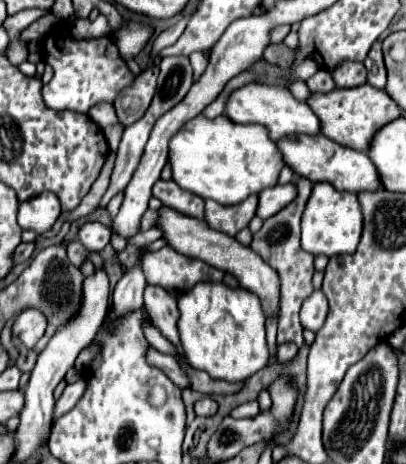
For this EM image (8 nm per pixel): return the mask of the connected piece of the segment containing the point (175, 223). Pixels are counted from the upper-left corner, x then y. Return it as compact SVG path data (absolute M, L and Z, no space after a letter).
M162 206L158 210L156 226L162 230L162 238L168 242L168 246L172 246L176 252L180 252L184 256L190 256L190 258L204 260L206 264L212 264L212 266L228 272L228 274L234 274L240 280L242 288L246 288L246 290L260 296L266 316L278 314L278 276L248 246L242 246L236 238L232 238L228 234L222 234L222 232L216 232L216 230L208 228L208 224L204 220L186 216L186 214L182 214L178 210L172 210L168 206Z

